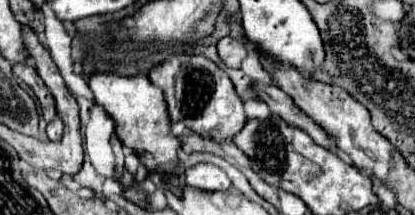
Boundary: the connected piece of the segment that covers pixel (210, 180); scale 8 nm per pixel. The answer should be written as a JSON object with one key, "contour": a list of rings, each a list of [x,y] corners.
{"contour":[[[200,163],[186,171],[186,185],[198,191],[228,191],[232,187],[228,175],[220,171],[216,165]]]}

